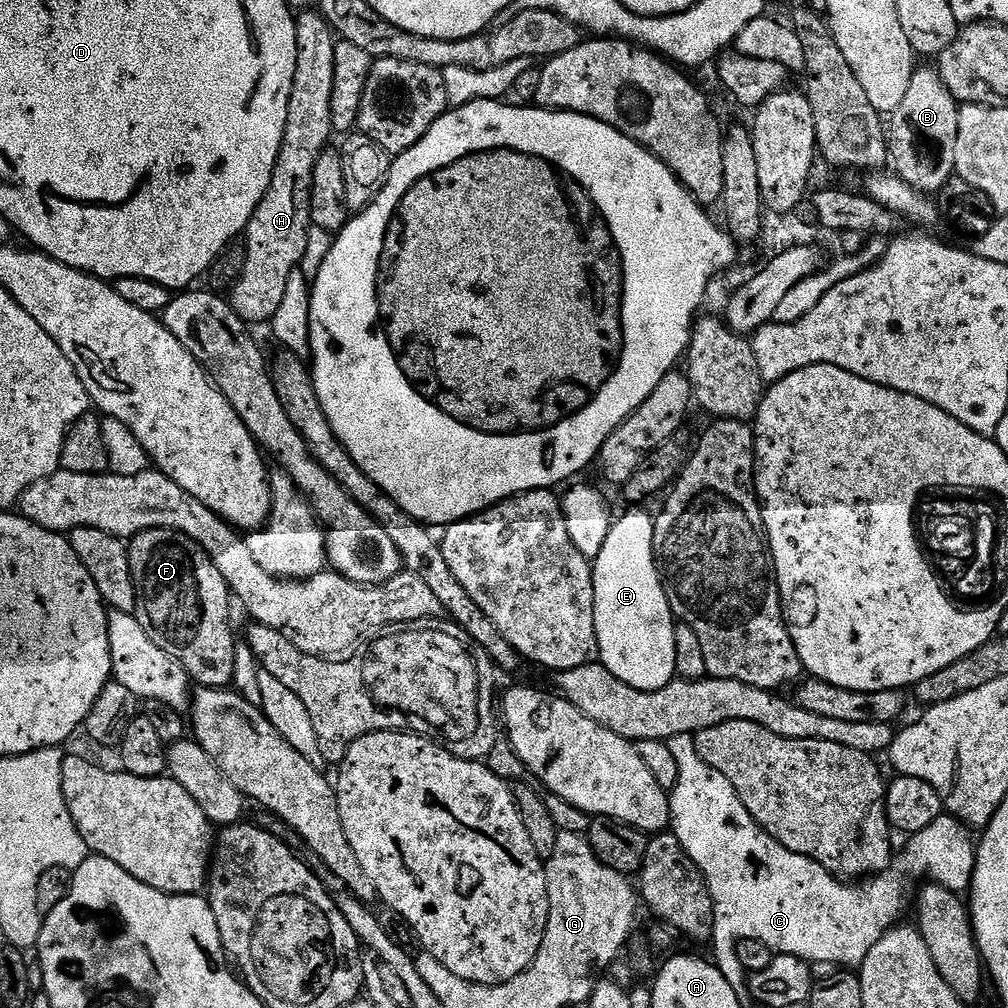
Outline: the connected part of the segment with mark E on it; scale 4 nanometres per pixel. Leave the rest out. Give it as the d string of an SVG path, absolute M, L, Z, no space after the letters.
M628 510L624 517L613 523L602 550L594 557L592 581L594 582L594 622L600 647L599 663L614 674L626 686L634 686L639 692L653 692L666 686L676 676L676 655L674 654L674 630L677 621L674 619L668 599L660 565L654 554L653 513L644 510Z

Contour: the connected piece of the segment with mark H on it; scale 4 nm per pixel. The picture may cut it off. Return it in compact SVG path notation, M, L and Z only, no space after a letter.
M300 10L296 18L296 69L294 82L290 90L290 106L286 114L286 134L278 150L278 162L270 178L270 190L258 202L258 210L250 218L247 228L242 233L242 242L246 246L246 266L242 274L230 289L230 303L237 315L248 326L267 325L278 314L278 305L286 294L286 282L290 274L297 271L306 254L306 238L314 227L312 222L312 182L314 180L314 162L318 154L329 147L334 133L330 122L330 98L334 94L334 50L337 37L326 18L318 10Z

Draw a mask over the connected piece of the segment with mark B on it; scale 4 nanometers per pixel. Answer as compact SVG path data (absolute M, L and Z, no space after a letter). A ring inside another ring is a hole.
M917 67L913 71L906 95L902 97L900 105L890 113L886 135L891 171L914 190L925 194L939 193L944 183L952 179L956 170L954 146L958 146L960 110L961 105L946 90L935 67ZM920 144L928 144L928 152L920 148Z

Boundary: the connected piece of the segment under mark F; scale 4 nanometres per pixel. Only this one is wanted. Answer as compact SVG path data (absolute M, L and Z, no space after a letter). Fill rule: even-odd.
M148 528L145 532L139 532L138 535L133 536L131 540L127 541L127 546L130 574L136 587L136 610L134 615L136 621L146 630L146 634L150 634L150 642L154 642L154 646L158 646L158 650L166 650L166 654L170 654L173 660L180 663L187 670L189 677L199 687L228 688L234 678L234 654L236 653L238 637L232 633L232 608L228 605L228 600L230 601L228 583L226 582L226 578L222 578L218 566L214 566L212 559L189 536L181 532L175 532L174 530L166 530L165 528Z

